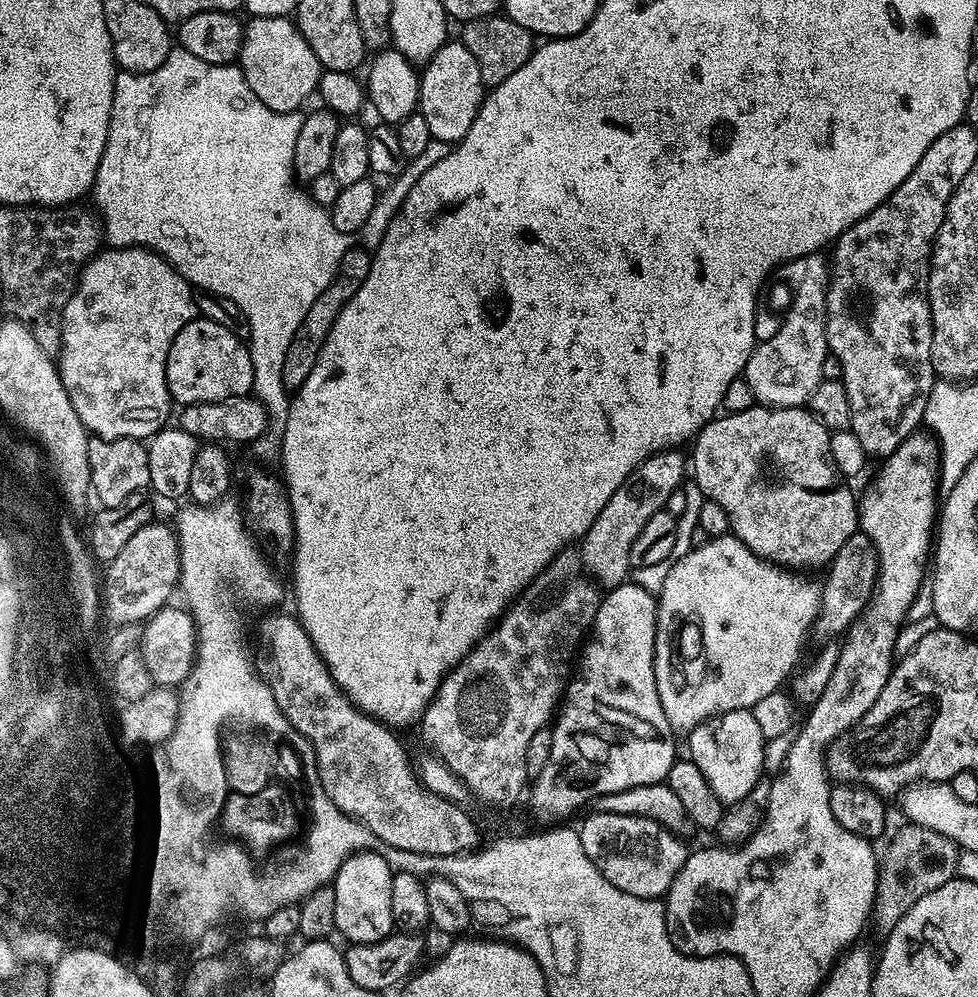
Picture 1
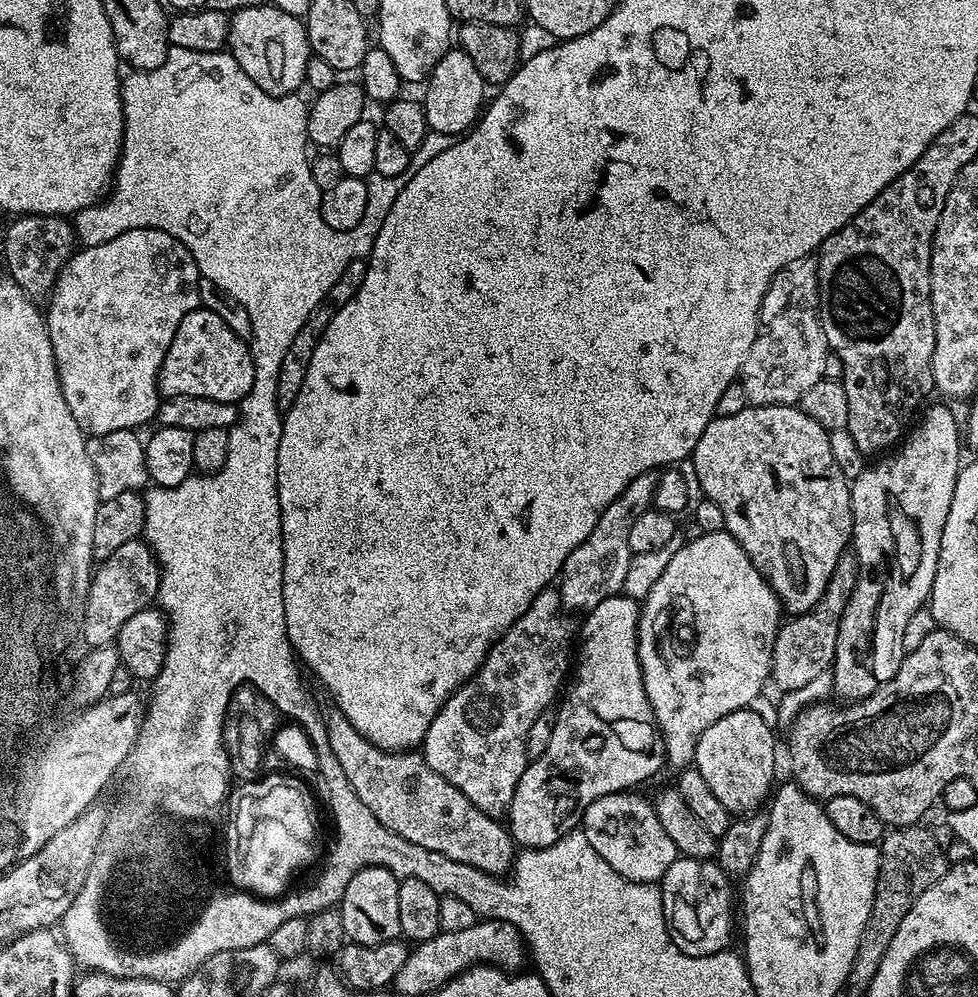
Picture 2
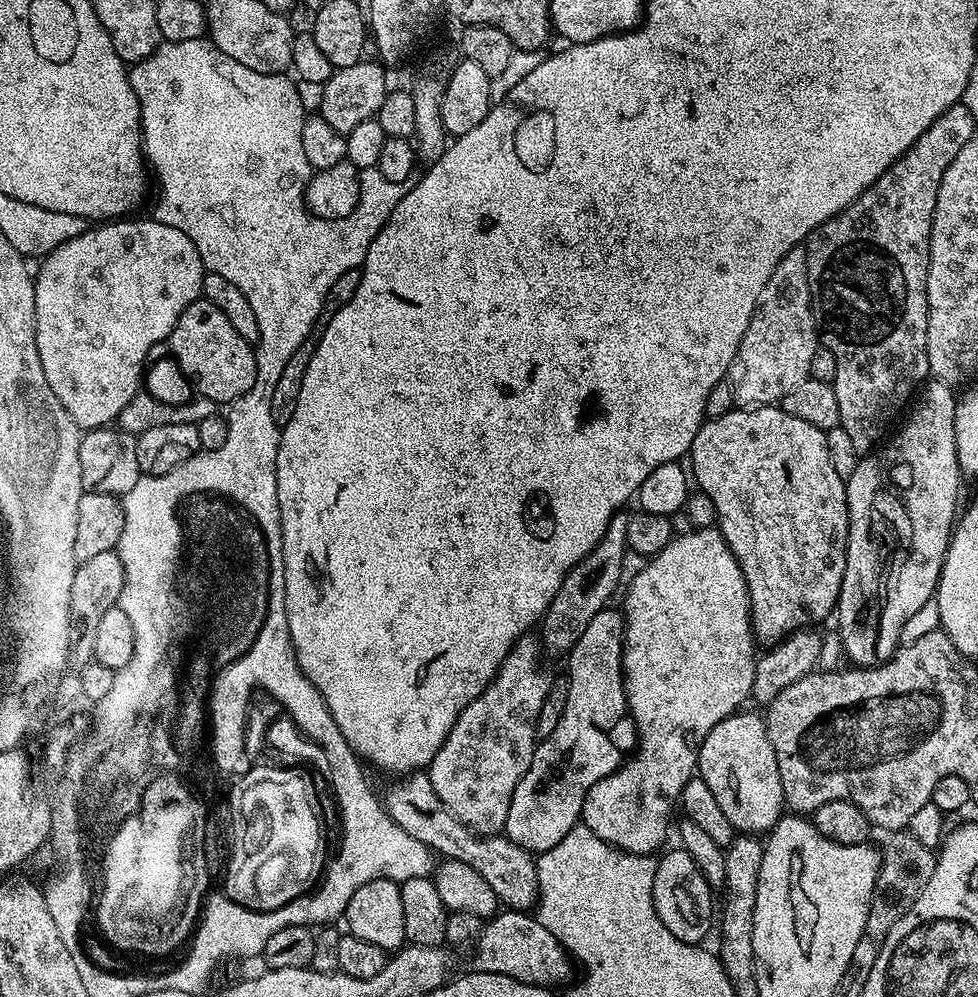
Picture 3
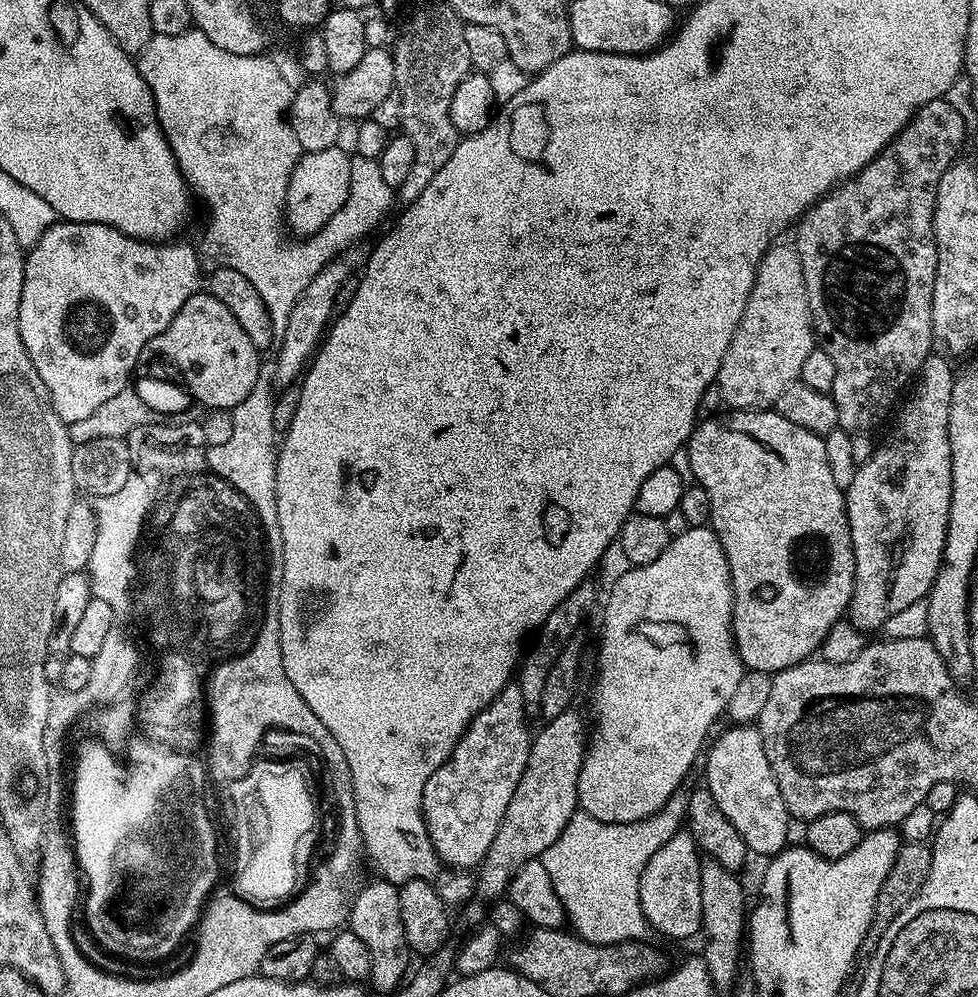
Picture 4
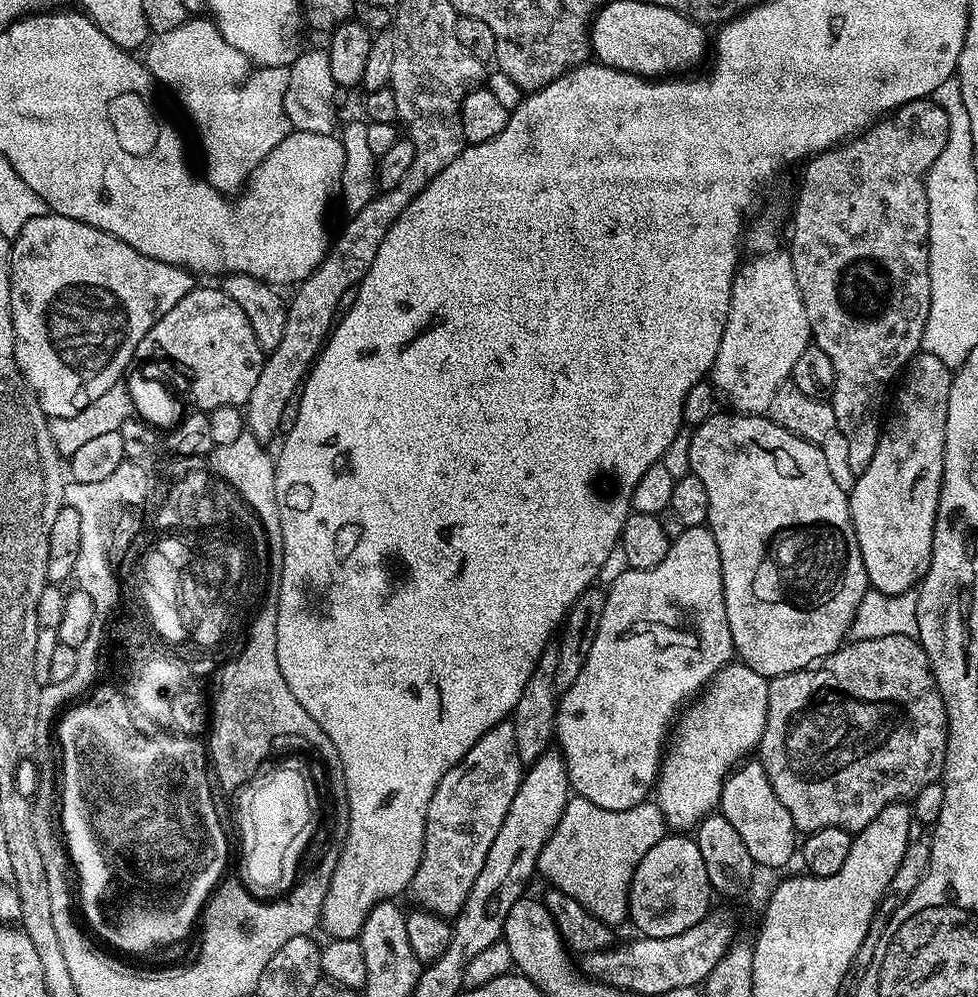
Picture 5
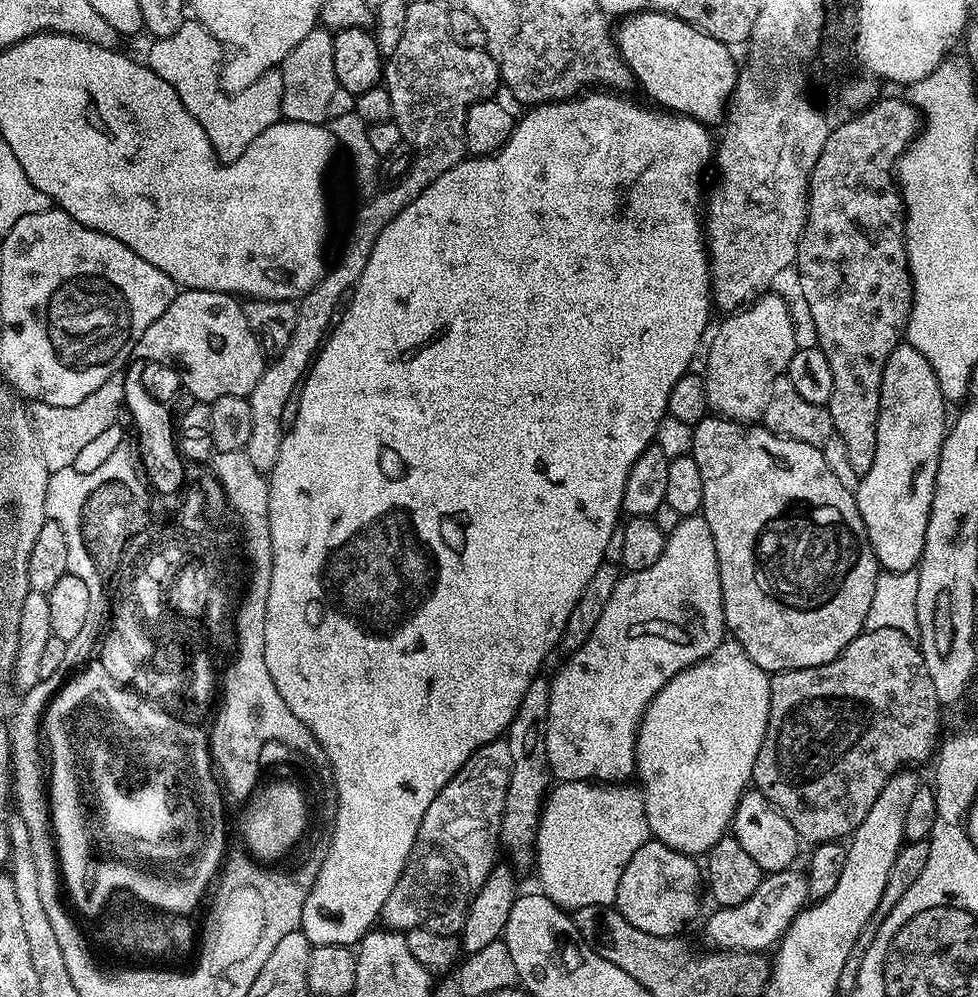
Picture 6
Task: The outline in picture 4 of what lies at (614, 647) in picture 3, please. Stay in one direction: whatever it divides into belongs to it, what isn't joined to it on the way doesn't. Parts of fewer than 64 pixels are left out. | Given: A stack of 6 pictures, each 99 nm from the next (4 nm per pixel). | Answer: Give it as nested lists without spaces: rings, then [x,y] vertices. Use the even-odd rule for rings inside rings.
[[[569,710],[543,726],[540,733],[532,736],[532,749],[518,790],[514,790],[514,798],[510,798],[510,806],[506,806],[506,818],[502,818],[502,826],[498,826],[498,834],[494,834],[494,842],[490,842],[490,850],[475,873],[477,897],[503,897],[517,870],[526,862],[543,857],[578,810],[576,791],[586,751],[586,724],[584,728],[583,718],[576,710]]]

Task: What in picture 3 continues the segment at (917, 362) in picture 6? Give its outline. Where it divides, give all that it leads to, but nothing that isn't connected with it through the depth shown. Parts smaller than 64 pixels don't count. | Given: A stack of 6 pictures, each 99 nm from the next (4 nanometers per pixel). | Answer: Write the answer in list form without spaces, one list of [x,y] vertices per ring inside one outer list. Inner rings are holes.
[[[933,379],[923,385],[914,407],[911,409],[912,417],[899,425],[900,433],[896,437],[893,435],[883,446],[877,447],[871,454],[865,455],[858,462],[854,474],[846,481],[848,490],[848,548],[846,549],[846,570],[844,571],[844,581],[840,587],[840,597],[836,603],[834,621],[840,627],[840,644],[844,647],[844,652],[849,656],[851,663],[858,668],[874,668],[877,664],[884,664],[896,655],[901,647],[900,631],[902,626],[920,609],[926,606],[926,602],[933,599],[936,594],[936,583],[940,580],[940,571],[944,565],[944,559],[948,553],[948,543],[952,541],[952,530],[958,519],[958,507],[956,503],[960,500],[960,480],[962,473],[958,466],[958,450],[956,449],[956,439],[954,438],[954,414],[956,413],[957,393],[949,385],[941,380]]]

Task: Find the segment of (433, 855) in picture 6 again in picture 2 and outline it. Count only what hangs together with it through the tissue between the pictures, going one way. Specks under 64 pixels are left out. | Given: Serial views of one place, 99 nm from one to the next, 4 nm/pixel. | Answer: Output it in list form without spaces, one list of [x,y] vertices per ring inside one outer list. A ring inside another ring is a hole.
[[[555,587],[538,593],[526,614],[493,644],[480,669],[440,707],[426,730],[422,745],[426,766],[442,774],[450,786],[458,786],[487,816],[503,817],[512,805],[514,790],[530,763],[526,750],[530,726],[553,707],[565,687],[574,660],[572,631],[578,628],[571,619],[575,620],[562,607]]]

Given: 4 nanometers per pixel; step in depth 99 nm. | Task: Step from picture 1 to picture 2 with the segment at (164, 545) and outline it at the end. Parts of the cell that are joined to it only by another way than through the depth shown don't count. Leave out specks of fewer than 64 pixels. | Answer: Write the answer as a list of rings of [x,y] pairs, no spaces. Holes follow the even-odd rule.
[[[140,538],[126,542],[126,546],[118,546],[112,556],[99,561],[98,567],[91,573],[83,603],[83,643],[92,648],[109,647],[124,623],[157,599],[160,574],[161,567],[154,552]]]

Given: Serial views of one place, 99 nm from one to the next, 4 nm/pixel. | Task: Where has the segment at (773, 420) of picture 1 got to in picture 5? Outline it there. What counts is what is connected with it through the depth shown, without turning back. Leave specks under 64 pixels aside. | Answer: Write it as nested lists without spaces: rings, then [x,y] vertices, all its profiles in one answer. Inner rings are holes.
[[[717,411],[710,418],[706,418],[706,422],[695,425],[692,441],[688,444],[688,464],[691,475],[702,478],[702,486],[706,486],[706,494],[710,498],[710,514],[708,515],[707,527],[714,534],[714,542],[718,542],[718,554],[722,562],[722,586],[724,587],[724,601],[726,602],[726,622],[730,626],[730,634],[732,635],[732,646],[735,655],[738,657],[739,663],[750,666],[750,670],[754,670],[758,674],[762,674],[765,678],[781,676],[782,674],[790,674],[794,670],[802,670],[809,668],[816,661],[826,658],[831,652],[836,652],[845,643],[850,626],[854,622],[854,614],[858,610],[858,606],[862,602],[862,598],[869,592],[870,585],[868,583],[868,575],[866,574],[866,566],[862,562],[862,550],[858,546],[858,534],[854,530],[854,522],[850,514],[850,506],[848,505],[849,493],[842,490],[842,486],[838,486],[838,482],[834,482],[829,468],[826,467],[826,458],[822,458],[822,450],[819,444],[811,444],[802,438],[798,438],[794,434],[790,434],[790,430],[786,430],[782,426],[775,424],[767,415],[764,414],[733,414],[731,411]]]

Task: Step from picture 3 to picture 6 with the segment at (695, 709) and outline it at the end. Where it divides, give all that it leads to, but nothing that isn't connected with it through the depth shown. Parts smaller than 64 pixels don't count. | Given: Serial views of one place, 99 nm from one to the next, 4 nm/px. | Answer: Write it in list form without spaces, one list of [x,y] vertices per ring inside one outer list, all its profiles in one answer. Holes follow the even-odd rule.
[[[703,515],[685,516],[674,526],[672,532],[667,533],[662,558],[650,566],[650,570],[638,570],[621,575],[620,581],[614,586],[614,594],[610,594],[610,602],[606,602],[606,610],[602,610],[602,618],[598,618],[598,626],[594,626],[594,634],[586,638],[586,642],[577,652],[567,657],[568,661],[556,672],[556,677],[550,680],[550,718],[546,730],[546,758],[548,771],[557,781],[587,780],[589,782],[624,782],[636,771],[636,732],[644,717],[646,706],[666,686],[670,678],[674,678],[682,670],[694,666],[726,639],[726,625],[724,622],[724,603],[720,593],[720,567],[718,554],[714,550],[714,534],[710,534],[710,526],[706,526]]]

